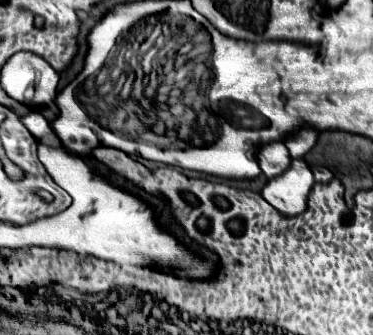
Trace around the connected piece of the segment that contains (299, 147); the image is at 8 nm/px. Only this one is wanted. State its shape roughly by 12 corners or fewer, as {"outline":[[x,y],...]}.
{"outline":[[305,128],[285,142],[291,158],[313,148],[317,132]]}

